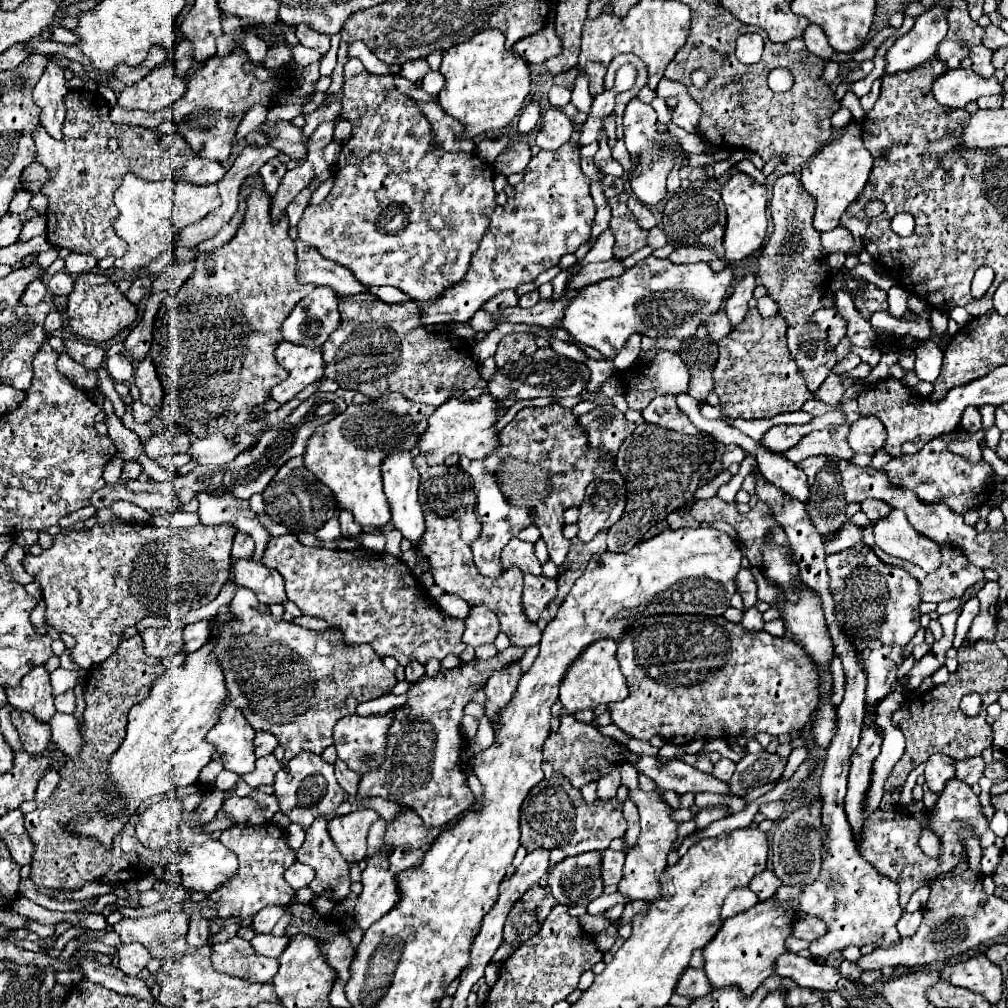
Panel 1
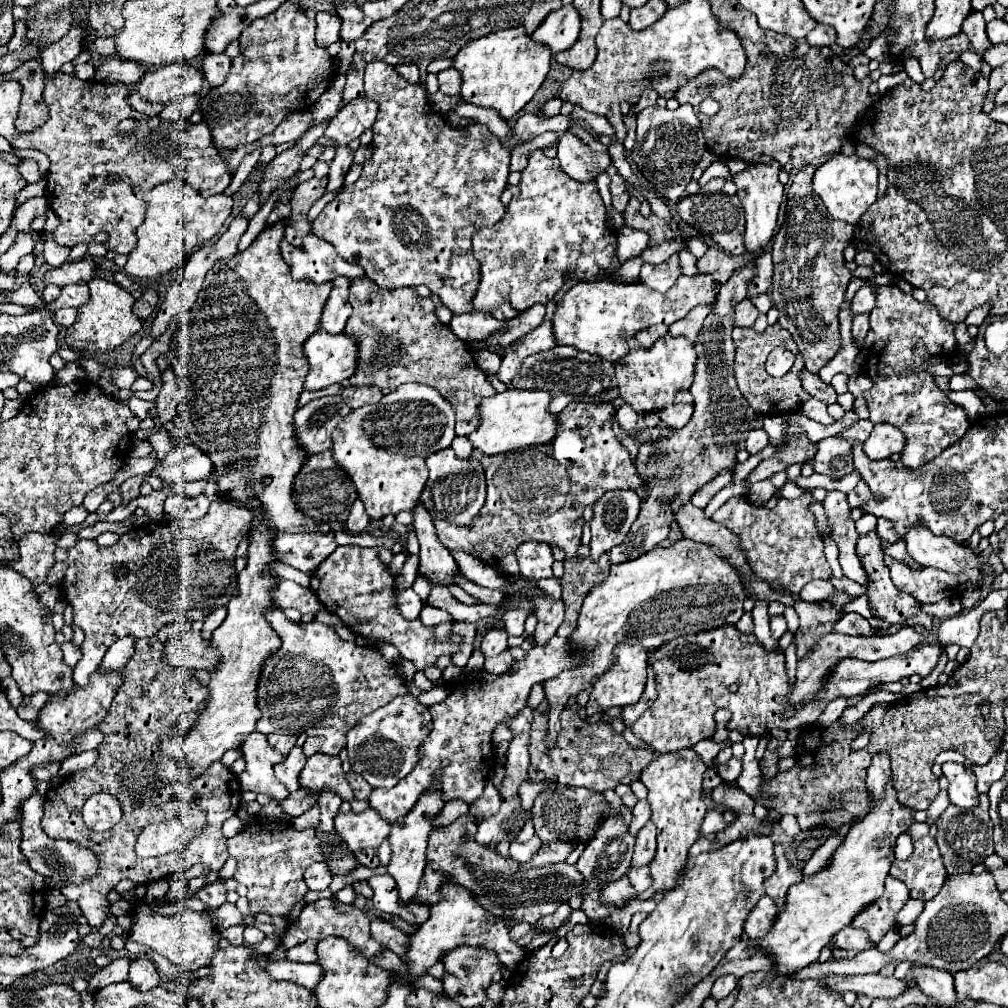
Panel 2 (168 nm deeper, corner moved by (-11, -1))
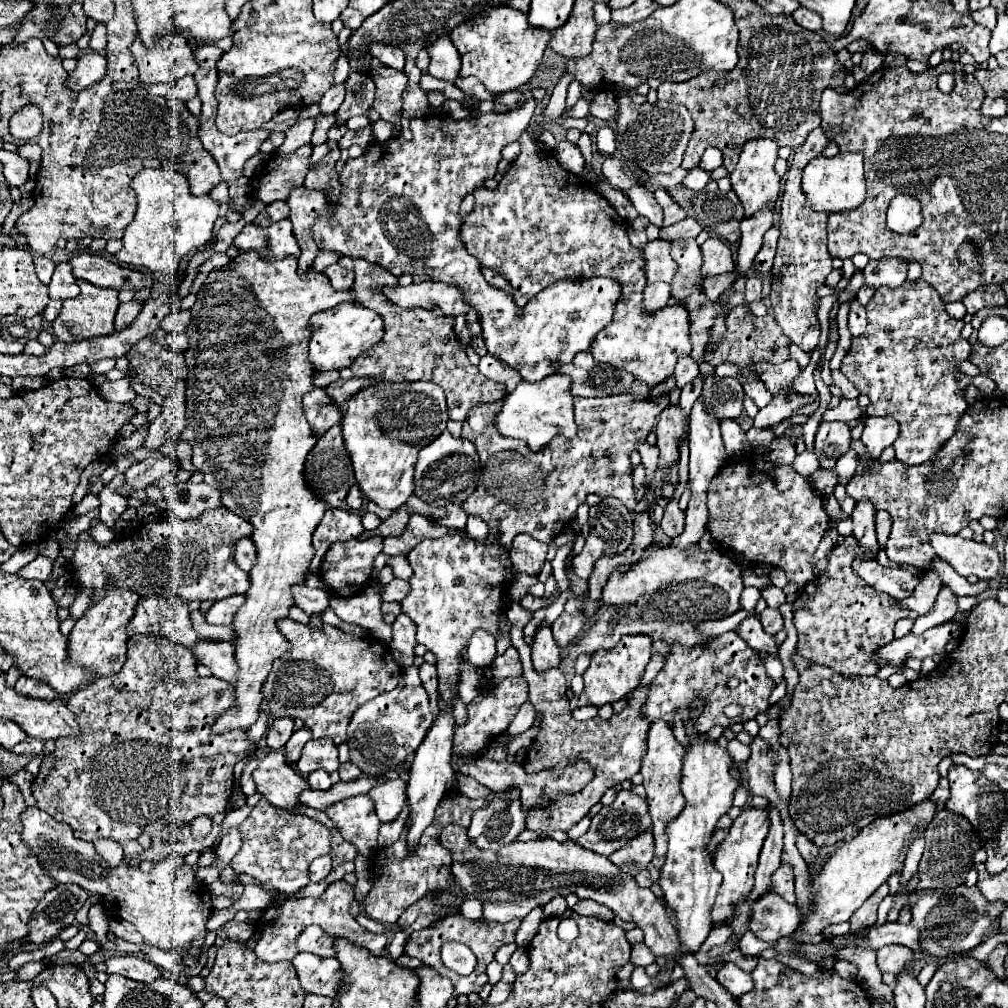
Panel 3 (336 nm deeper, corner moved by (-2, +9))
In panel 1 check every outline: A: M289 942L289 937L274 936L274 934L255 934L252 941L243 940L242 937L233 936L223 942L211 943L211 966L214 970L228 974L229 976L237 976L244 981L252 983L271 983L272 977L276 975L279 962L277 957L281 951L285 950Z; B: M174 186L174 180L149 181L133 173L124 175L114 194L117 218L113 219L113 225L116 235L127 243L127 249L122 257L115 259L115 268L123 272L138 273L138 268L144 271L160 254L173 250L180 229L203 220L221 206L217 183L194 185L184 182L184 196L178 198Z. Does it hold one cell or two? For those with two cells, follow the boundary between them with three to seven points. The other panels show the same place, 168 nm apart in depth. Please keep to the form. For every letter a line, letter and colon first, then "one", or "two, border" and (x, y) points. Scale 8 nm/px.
A: two, border (251, 941), (250, 945), (258, 953), (276, 959)
B: one

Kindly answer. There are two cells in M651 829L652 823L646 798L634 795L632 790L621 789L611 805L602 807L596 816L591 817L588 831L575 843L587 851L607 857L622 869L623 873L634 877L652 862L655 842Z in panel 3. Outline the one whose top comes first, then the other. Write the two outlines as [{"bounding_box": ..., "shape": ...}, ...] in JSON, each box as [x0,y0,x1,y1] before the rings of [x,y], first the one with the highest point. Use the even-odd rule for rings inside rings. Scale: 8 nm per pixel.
[{"bounding_box":[575,789,652,858],"shape":[[[621,789],[611,805],[602,807],[596,816],[591,817],[588,831],[585,835],[579,837],[575,843],[578,843],[587,851],[593,851],[597,855],[608,858],[623,845],[626,845],[630,839],[651,829],[652,823],[646,798],[634,795],[632,790]]]},{"bounding_box":[607,831,655,877],"shape":[[[643,831],[607,859],[622,869],[623,873],[634,877],[652,862],[654,849],[655,842],[652,831]]]}]

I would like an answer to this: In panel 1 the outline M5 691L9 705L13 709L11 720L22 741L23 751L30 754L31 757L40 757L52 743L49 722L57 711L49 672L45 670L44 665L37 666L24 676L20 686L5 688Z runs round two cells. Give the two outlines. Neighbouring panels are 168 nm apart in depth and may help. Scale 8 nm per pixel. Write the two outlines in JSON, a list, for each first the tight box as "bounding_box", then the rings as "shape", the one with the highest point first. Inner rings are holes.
[{"bounding_box":[5,665,56,723],"shape":[[[44,665],[28,672],[20,686],[5,688],[9,705],[21,713],[28,713],[42,723],[51,722],[56,713],[50,675]]]},{"bounding_box":[11,709,52,757],"shape":[[[15,709],[11,711],[11,720],[22,741],[23,751],[31,757],[40,757],[52,743],[49,723],[36,721],[30,714]]]}]

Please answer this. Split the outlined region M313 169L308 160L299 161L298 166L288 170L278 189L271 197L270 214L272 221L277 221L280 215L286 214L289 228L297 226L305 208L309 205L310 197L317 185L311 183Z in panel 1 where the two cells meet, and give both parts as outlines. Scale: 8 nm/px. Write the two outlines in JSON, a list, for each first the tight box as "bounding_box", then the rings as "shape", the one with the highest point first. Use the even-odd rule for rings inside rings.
[{"bounding_box":[270,160,313,221],"shape":[[[308,160],[299,161],[298,166],[293,170],[288,170],[278,189],[271,197],[270,214],[272,221],[277,221],[280,215],[285,214],[288,203],[292,203],[293,198],[296,198],[300,191],[311,185],[313,169],[309,165]]]},{"bounding_box":[285,183,317,228],"shape":[[[311,183],[307,188],[300,191],[300,194],[296,198],[293,198],[292,203],[288,203],[285,214],[289,220],[289,228],[297,226],[298,221],[302,217],[302,213],[304,213],[305,208],[309,205],[311,194],[316,187],[317,185],[315,183]]]}]

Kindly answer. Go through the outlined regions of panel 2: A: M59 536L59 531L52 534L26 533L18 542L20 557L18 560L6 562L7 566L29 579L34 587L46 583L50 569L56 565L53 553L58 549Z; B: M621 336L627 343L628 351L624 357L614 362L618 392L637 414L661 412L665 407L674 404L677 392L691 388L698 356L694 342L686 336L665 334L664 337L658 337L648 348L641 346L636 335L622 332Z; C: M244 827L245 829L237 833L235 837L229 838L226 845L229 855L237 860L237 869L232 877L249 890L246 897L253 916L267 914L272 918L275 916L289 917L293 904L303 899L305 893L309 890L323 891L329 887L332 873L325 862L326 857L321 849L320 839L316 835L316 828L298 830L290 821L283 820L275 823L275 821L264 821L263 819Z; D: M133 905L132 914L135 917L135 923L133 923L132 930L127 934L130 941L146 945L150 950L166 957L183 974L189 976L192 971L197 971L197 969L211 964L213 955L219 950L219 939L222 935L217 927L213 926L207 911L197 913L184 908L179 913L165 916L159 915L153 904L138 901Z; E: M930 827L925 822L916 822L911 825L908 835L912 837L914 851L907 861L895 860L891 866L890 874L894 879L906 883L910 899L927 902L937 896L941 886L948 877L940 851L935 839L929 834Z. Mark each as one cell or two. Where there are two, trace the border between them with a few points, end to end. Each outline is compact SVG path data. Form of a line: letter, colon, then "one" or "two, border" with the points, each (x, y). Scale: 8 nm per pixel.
A: one
B: one
C: two, border (324, 862), (315, 862), (304, 871), (303, 880), (309, 889)
D: one
E: one

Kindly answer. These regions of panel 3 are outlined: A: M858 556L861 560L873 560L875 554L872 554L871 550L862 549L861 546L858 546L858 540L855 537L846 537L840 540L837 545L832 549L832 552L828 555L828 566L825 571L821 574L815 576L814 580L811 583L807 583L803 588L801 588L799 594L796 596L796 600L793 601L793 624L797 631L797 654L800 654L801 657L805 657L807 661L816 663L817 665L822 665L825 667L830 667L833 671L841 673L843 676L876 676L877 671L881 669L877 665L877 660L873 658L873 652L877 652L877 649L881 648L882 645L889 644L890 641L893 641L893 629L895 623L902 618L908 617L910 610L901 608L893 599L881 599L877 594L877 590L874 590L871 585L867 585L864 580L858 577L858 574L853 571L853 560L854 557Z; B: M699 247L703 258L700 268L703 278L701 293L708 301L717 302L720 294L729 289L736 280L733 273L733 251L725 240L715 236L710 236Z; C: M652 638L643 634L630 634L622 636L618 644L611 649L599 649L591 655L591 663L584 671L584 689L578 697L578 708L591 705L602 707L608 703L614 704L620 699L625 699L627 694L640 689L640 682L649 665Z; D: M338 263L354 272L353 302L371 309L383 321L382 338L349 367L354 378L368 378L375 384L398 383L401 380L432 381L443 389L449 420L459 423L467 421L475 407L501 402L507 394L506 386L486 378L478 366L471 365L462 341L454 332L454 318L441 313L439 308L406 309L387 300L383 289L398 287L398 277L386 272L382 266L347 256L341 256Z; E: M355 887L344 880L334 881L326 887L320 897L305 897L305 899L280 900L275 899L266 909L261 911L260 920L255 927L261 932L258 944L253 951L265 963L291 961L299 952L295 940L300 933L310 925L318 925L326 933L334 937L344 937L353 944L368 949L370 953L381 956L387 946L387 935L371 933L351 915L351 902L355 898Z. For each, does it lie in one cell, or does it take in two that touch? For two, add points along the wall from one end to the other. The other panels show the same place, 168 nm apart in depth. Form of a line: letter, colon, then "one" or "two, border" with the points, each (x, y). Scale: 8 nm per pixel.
A: one
B: two, border (732, 272), (723, 272), (703, 278)
C: one
D: one
E: one

